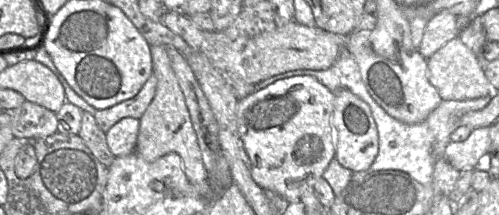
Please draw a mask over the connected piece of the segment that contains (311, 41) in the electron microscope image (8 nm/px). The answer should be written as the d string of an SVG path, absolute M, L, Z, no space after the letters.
M291 21L274 31L264 32L251 39L243 52L246 80L258 84L272 76L300 69L324 70L330 68L346 48L348 35L338 35L316 27Z

